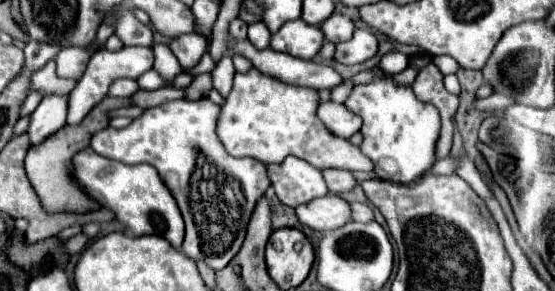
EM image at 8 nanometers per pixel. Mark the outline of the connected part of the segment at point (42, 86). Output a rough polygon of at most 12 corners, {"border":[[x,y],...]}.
{"border":[[50,61],[32,77],[44,95],[70,93],[76,81],[56,77]]}

